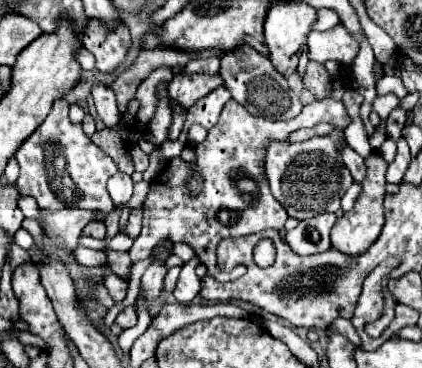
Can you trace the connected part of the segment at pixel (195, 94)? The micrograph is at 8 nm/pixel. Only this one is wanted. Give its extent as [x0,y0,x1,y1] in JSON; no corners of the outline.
[168,74,222,110]

